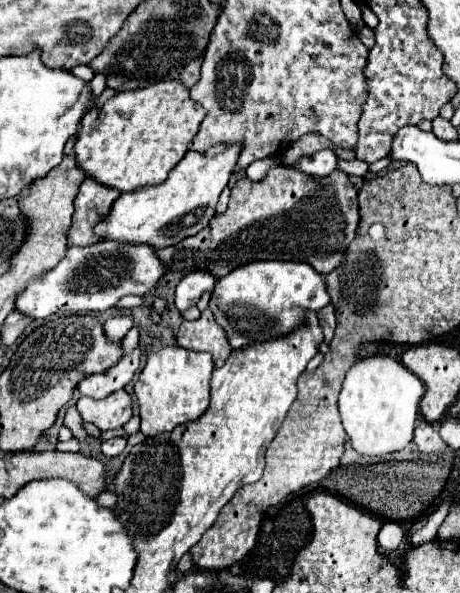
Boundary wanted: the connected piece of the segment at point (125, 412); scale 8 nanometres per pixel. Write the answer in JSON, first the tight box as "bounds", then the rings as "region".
{"bounds":[77,390,133,432],"region":[[[117,390],[105,400],[93,400],[81,396],[77,402],[77,410],[85,422],[95,424],[101,432],[123,428],[133,416],[131,396],[125,390]]]}

